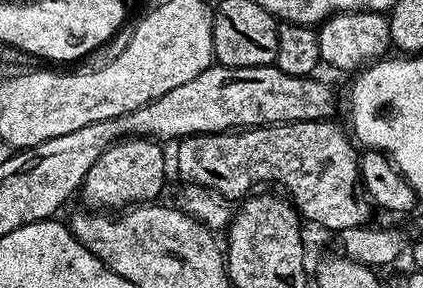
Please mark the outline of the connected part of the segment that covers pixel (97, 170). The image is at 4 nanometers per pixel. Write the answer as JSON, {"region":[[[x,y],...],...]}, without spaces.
{"region":[[[121,137],[111,143],[98,157],[98,161],[90,165],[90,173],[86,173],[78,192],[79,198],[84,198],[83,206],[88,209],[127,209],[133,205],[159,200],[160,190],[164,187],[164,151],[160,147],[163,146],[151,137]]]}

